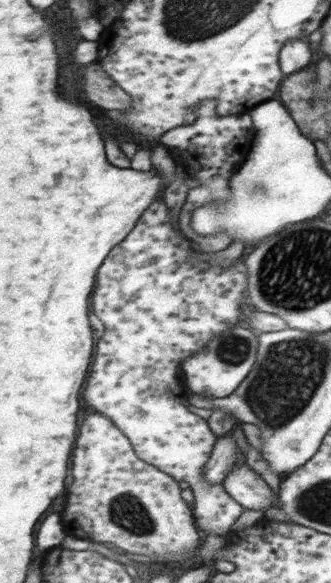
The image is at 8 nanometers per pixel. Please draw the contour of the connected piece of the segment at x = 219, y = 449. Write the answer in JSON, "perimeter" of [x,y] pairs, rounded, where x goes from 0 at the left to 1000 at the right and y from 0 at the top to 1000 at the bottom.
{"perimeter":[[[692,741],[668,748],[647,765],[637,786],[619,796],[619,818],[644,830],[668,828],[716,789],[716,762]]]}

